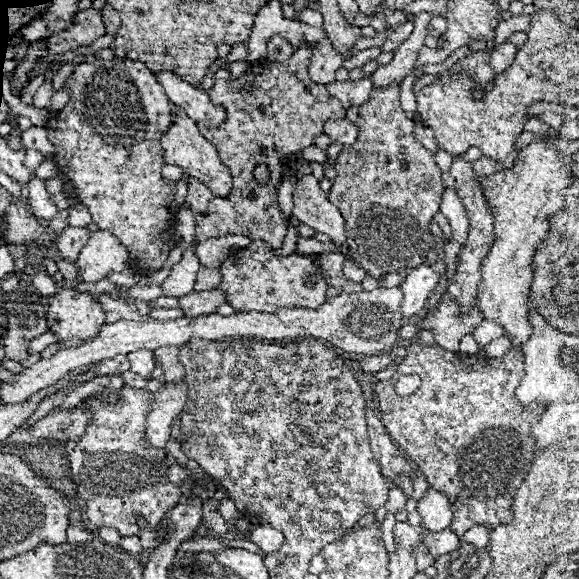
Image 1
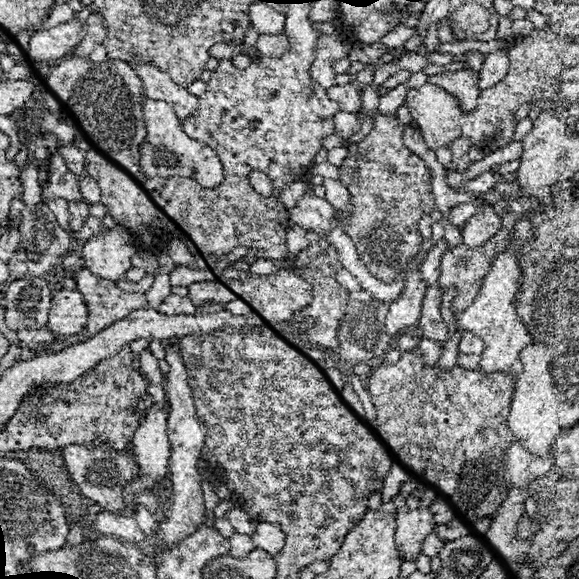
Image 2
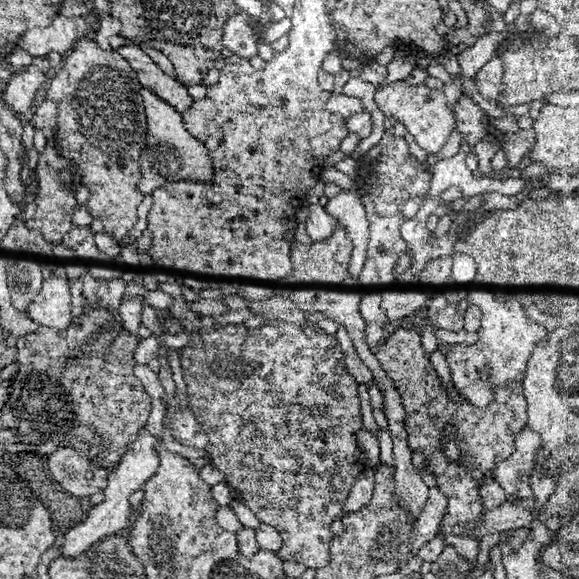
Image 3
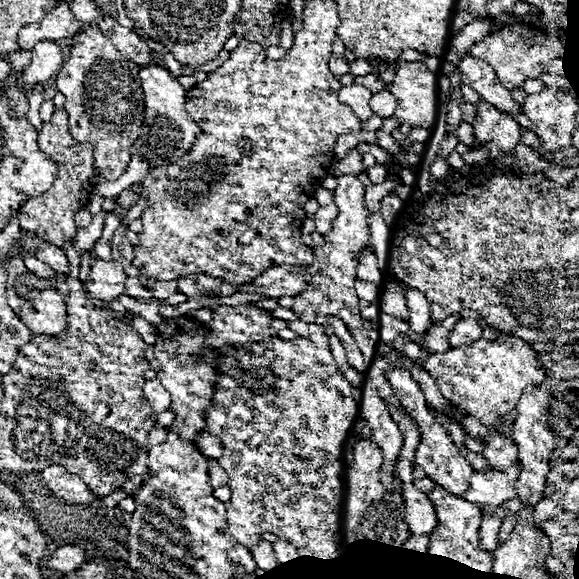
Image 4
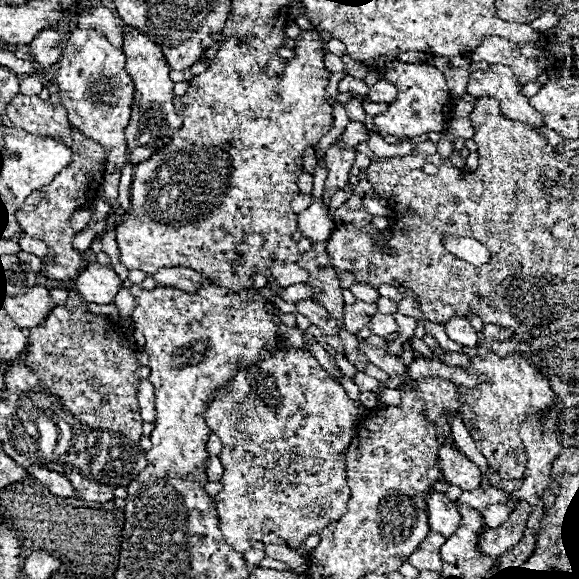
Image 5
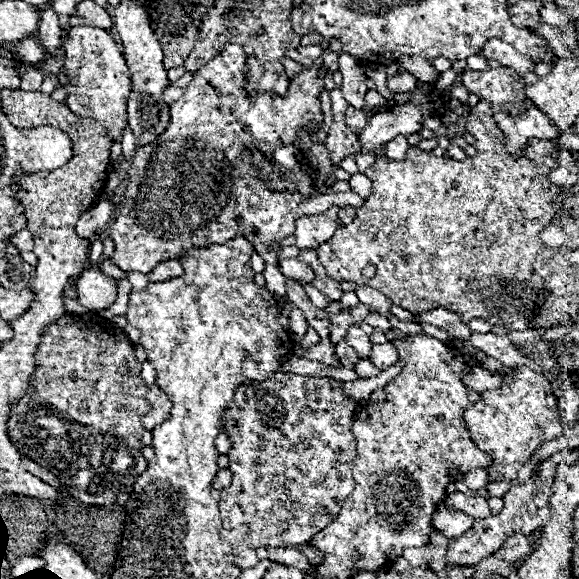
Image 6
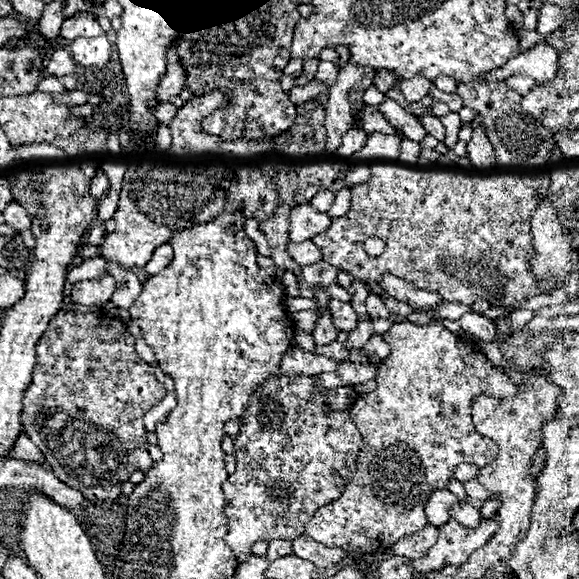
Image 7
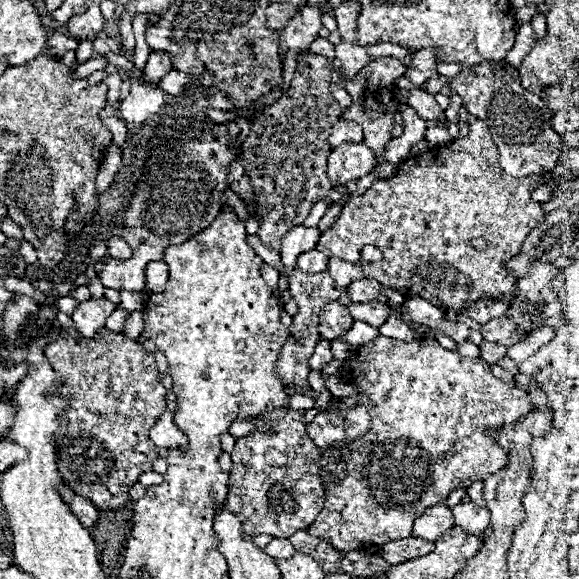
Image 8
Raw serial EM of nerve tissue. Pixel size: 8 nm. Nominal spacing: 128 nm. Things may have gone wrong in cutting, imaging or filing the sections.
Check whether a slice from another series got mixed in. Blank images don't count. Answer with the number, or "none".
none

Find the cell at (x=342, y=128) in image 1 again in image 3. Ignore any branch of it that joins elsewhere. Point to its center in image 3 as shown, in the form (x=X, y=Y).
(x=361, y=126)

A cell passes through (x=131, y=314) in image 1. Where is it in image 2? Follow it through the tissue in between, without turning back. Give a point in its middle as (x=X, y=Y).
(x=108, y=305)

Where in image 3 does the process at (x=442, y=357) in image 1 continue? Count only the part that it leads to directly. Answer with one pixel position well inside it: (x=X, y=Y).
(x=486, y=436)

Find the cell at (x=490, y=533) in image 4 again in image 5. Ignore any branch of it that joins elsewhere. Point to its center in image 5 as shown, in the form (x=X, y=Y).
(x=496, y=514)

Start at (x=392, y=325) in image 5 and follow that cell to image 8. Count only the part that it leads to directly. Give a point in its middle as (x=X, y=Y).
(x=374, y=313)

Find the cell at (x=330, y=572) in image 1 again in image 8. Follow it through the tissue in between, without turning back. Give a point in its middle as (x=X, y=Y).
(x=429, y=405)

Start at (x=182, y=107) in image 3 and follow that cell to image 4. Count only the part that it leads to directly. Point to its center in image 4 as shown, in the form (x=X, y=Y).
(x=130, y=44)

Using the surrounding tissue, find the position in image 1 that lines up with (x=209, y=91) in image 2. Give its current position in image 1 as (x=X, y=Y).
(x=216, y=85)

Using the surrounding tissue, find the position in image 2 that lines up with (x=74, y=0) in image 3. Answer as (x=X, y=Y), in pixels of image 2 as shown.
(x=67, y=1)

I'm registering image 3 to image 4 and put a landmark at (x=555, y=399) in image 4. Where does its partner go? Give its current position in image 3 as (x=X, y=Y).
(x=562, y=383)

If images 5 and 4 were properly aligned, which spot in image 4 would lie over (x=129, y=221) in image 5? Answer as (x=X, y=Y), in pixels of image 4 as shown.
(x=134, y=222)

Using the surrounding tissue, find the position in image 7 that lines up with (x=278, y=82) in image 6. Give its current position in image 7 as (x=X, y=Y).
(x=279, y=107)

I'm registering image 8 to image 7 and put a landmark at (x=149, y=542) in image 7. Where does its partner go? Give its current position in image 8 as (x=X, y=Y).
(x=149, y=547)

